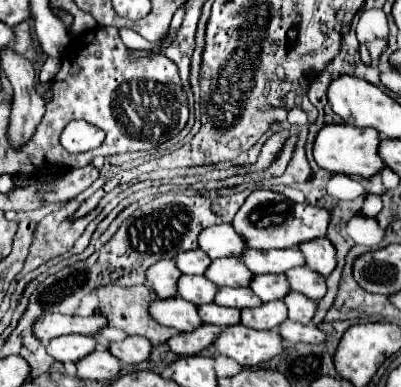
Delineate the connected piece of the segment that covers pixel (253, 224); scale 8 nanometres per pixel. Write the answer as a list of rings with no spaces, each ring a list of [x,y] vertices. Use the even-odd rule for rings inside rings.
[[[257,190],[245,200],[245,204],[235,214],[233,228],[237,228],[241,236],[245,236],[247,248],[271,250],[271,248],[293,248],[307,240],[323,238],[327,234],[329,220],[331,220],[331,214],[325,208],[319,208],[307,202],[303,204],[291,202],[287,196],[279,192]]]

